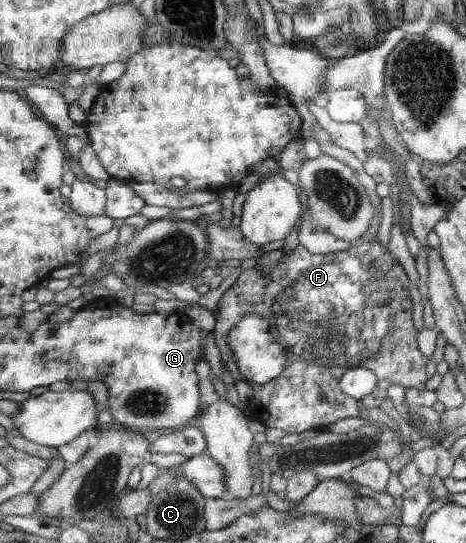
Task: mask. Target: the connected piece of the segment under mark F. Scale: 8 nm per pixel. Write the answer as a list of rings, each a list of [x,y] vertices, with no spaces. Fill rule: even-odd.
[[[377,236],[373,240],[362,239],[352,244],[350,250],[334,254],[312,254],[307,247],[298,244],[290,255],[284,255],[278,265],[266,275],[253,267],[244,270],[223,294],[219,304],[213,336],[216,346],[222,348],[222,358],[230,364],[228,368],[232,370],[232,376],[238,381],[244,381],[228,338],[234,326],[250,313],[260,313],[270,319],[274,334],[279,337],[288,354],[286,369],[277,380],[264,385],[248,382],[253,390],[253,397],[248,402],[246,411],[248,418],[261,422],[265,427],[280,428],[287,434],[300,434],[316,427],[327,428],[344,418],[358,417],[358,405],[379,408],[380,401],[388,396],[388,387],[392,383],[424,391],[428,380],[426,365],[429,356],[419,350],[416,324],[412,320],[414,304],[408,290],[410,283],[412,281],[403,273],[396,256],[388,251],[388,246],[381,245]],[[354,368],[372,370],[379,379],[374,392],[360,401],[347,396],[340,387],[344,374]]]

